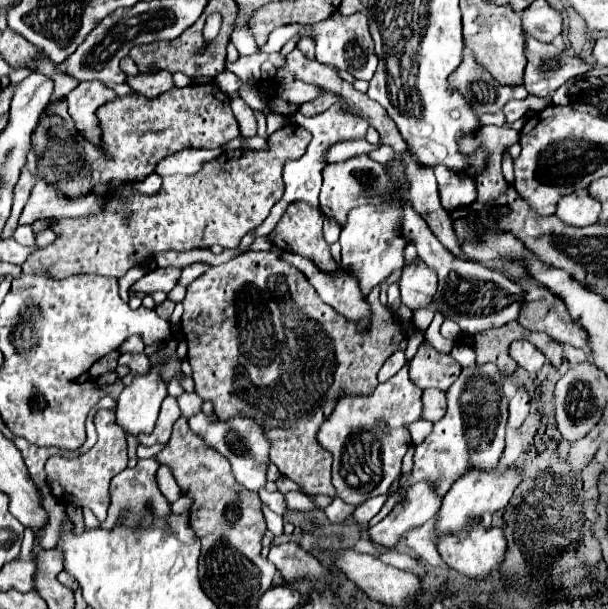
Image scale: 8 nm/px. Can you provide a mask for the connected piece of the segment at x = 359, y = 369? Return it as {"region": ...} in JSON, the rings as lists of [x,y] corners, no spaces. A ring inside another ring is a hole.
{"region":[[[245,252],[223,266],[211,266],[187,288],[181,330],[187,340],[187,360],[193,368],[195,392],[213,404],[213,412],[221,422],[235,416],[255,420],[271,444],[271,462],[309,496],[335,496],[335,488],[331,484],[331,454],[317,442],[317,432],[323,420],[331,416],[341,394],[369,396],[369,392],[377,388],[377,372],[383,362],[395,350],[407,348],[407,338],[399,322],[395,322],[391,310],[381,306],[380,291],[378,285],[367,296],[367,302],[373,308],[373,322],[369,332],[359,332],[331,306],[319,300],[303,272],[273,252]],[[287,302],[291,302],[299,312],[287,312]]]}

